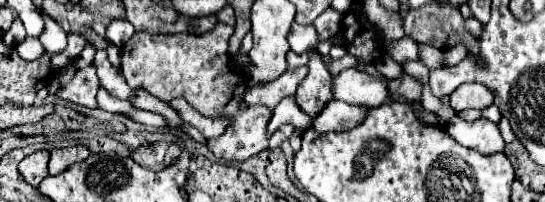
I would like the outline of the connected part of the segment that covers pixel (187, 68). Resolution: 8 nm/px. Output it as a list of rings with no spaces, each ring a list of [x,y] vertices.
[[[217,23],[213,31],[207,31],[203,35],[149,35],[139,31],[121,47],[120,70],[131,89],[143,87],[165,103],[175,97],[187,97],[193,109],[197,109],[205,117],[232,117],[226,131],[217,139],[208,139],[207,147],[219,159],[243,161],[269,147],[267,123],[271,119],[271,111],[267,107],[249,105],[243,99],[247,91],[243,71],[239,75],[237,71],[231,71],[227,67],[227,43],[231,35],[233,27],[225,23]]]

